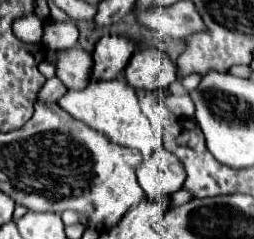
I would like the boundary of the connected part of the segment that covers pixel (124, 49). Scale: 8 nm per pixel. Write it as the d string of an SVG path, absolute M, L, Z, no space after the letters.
M103 36L95 48L97 54L91 70L91 80L95 82L119 78L135 50L135 46L127 38L119 36Z

